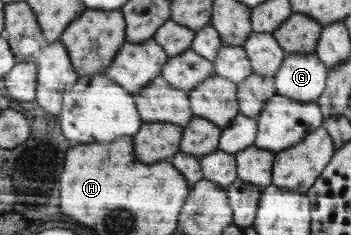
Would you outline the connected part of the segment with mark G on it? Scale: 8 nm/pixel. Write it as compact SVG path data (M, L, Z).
M287 54L280 71L272 78L277 93L299 102L316 102L326 89L329 69L316 54Z

